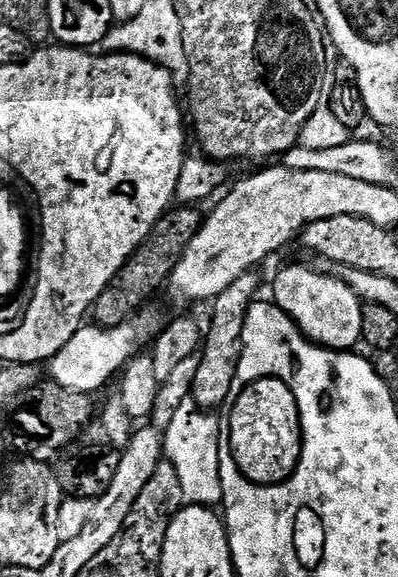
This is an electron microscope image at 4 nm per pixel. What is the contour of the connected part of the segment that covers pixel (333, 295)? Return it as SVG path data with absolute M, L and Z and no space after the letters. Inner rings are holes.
M287 266L275 278L273 301L299 325L299 330L312 342L328 350L356 349L362 339L362 310L364 303L349 288L342 277L322 274L307 266Z

